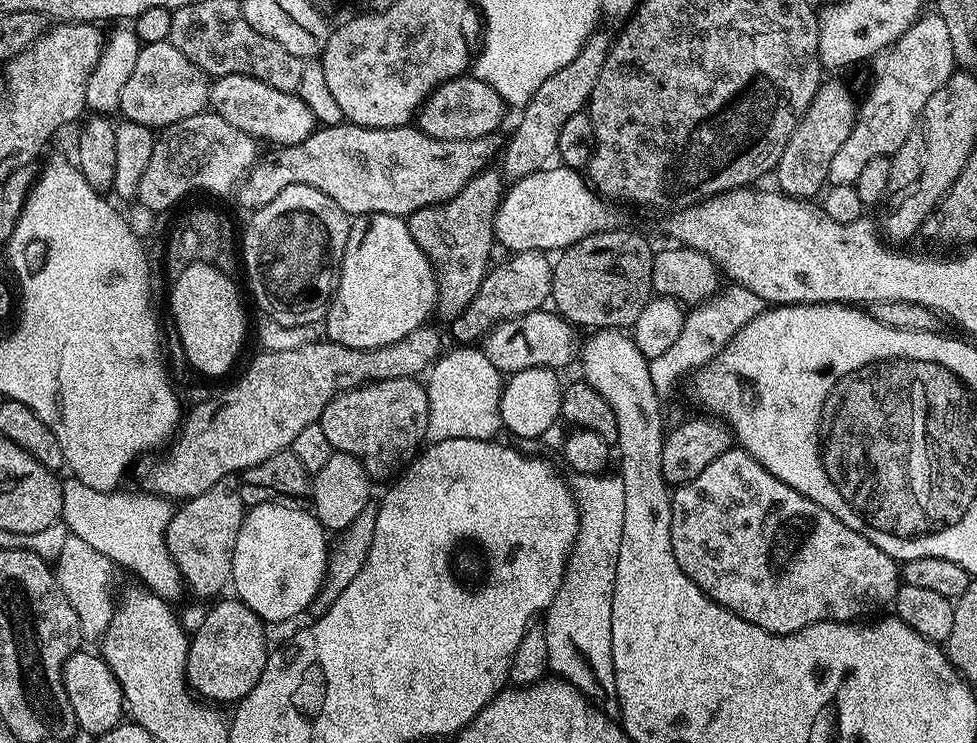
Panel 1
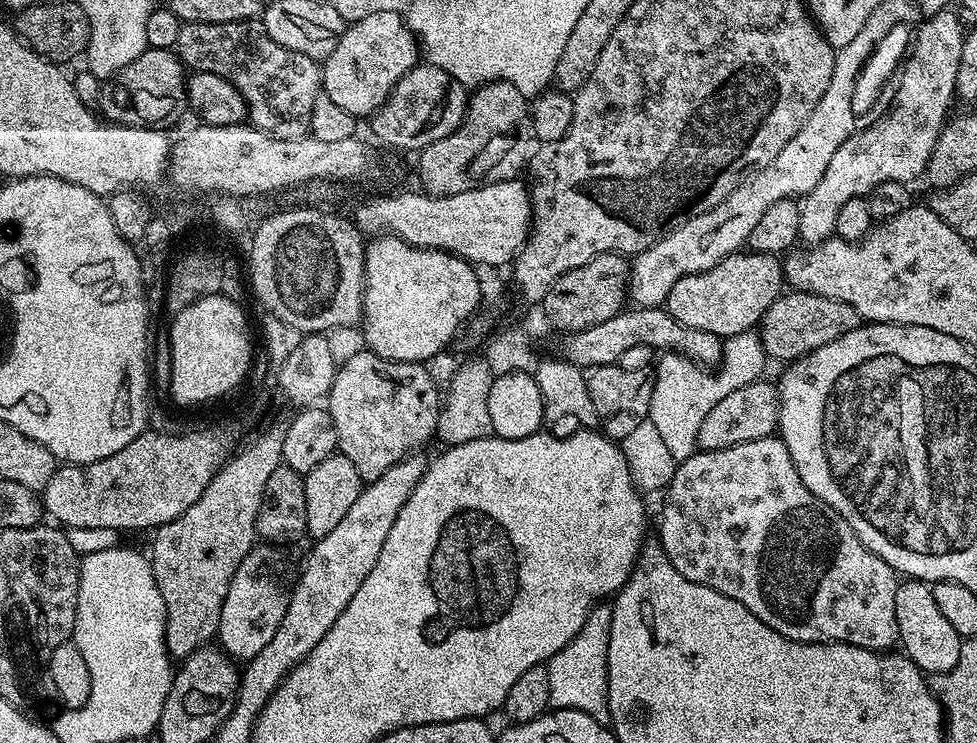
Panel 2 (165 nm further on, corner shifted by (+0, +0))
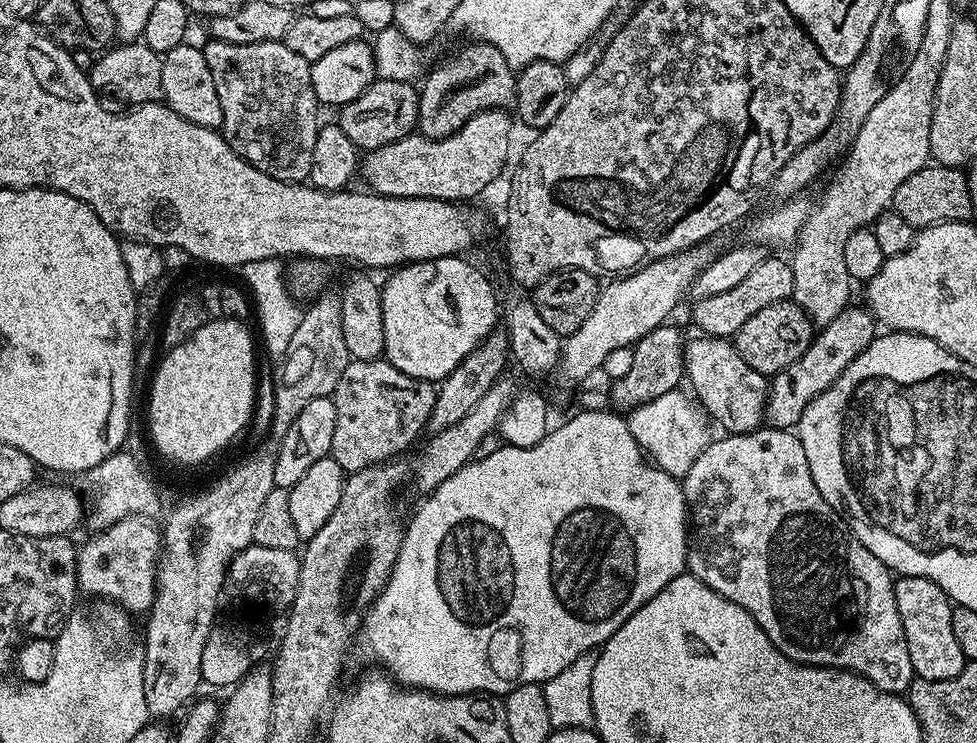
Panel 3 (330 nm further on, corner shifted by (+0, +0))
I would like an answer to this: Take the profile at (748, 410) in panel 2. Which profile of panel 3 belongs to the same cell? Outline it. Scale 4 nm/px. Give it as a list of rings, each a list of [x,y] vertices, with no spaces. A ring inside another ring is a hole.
[[[864,306],[844,308],[842,314],[834,318],[834,322],[823,325],[815,333],[806,354],[802,354],[798,362],[786,366],[771,377],[768,385],[768,401],[764,407],[767,427],[795,429],[806,406],[810,406],[810,402],[814,402],[818,394],[825,392],[840,377],[842,370],[846,370],[846,366],[850,366],[850,362],[854,362],[854,358],[858,358],[858,354],[866,350],[866,346],[870,346],[870,342],[876,339],[877,335],[878,321]]]

